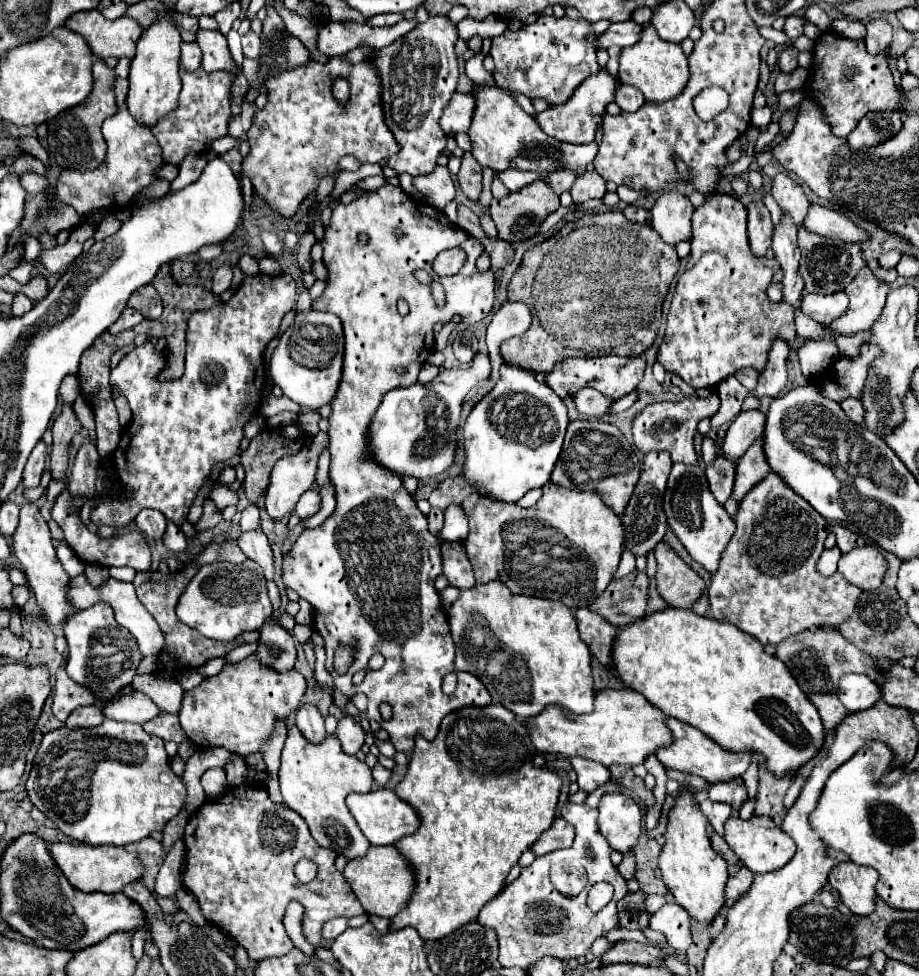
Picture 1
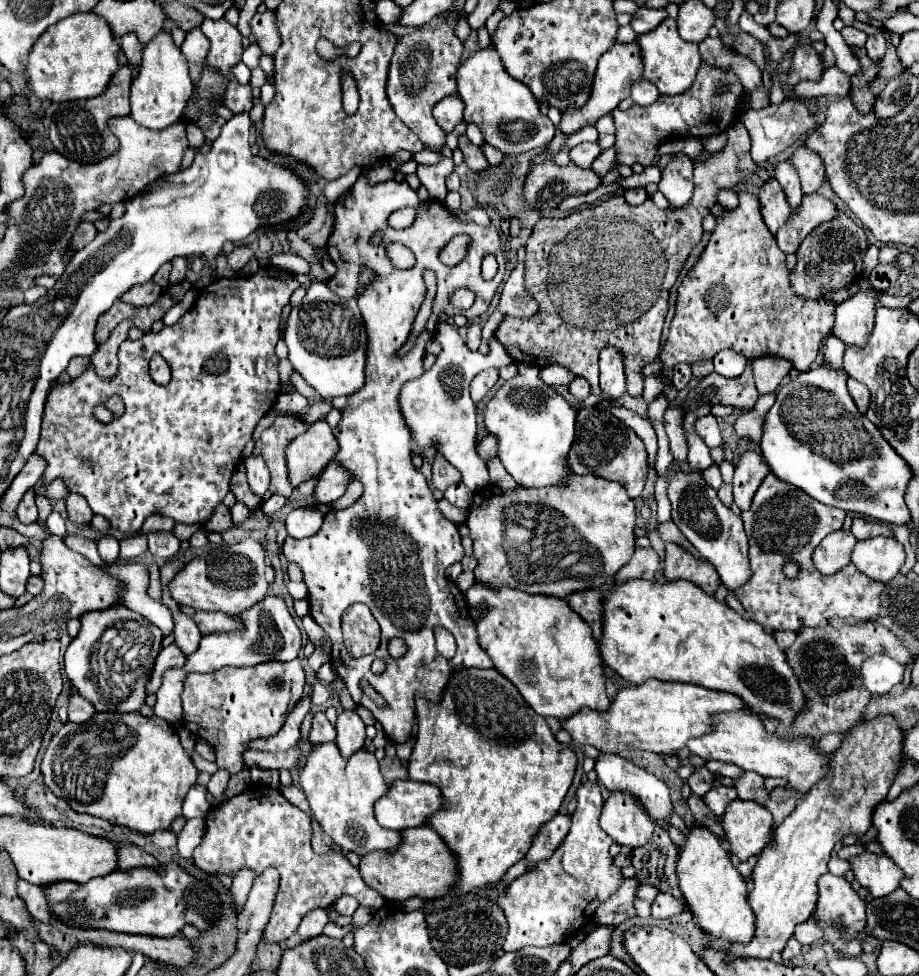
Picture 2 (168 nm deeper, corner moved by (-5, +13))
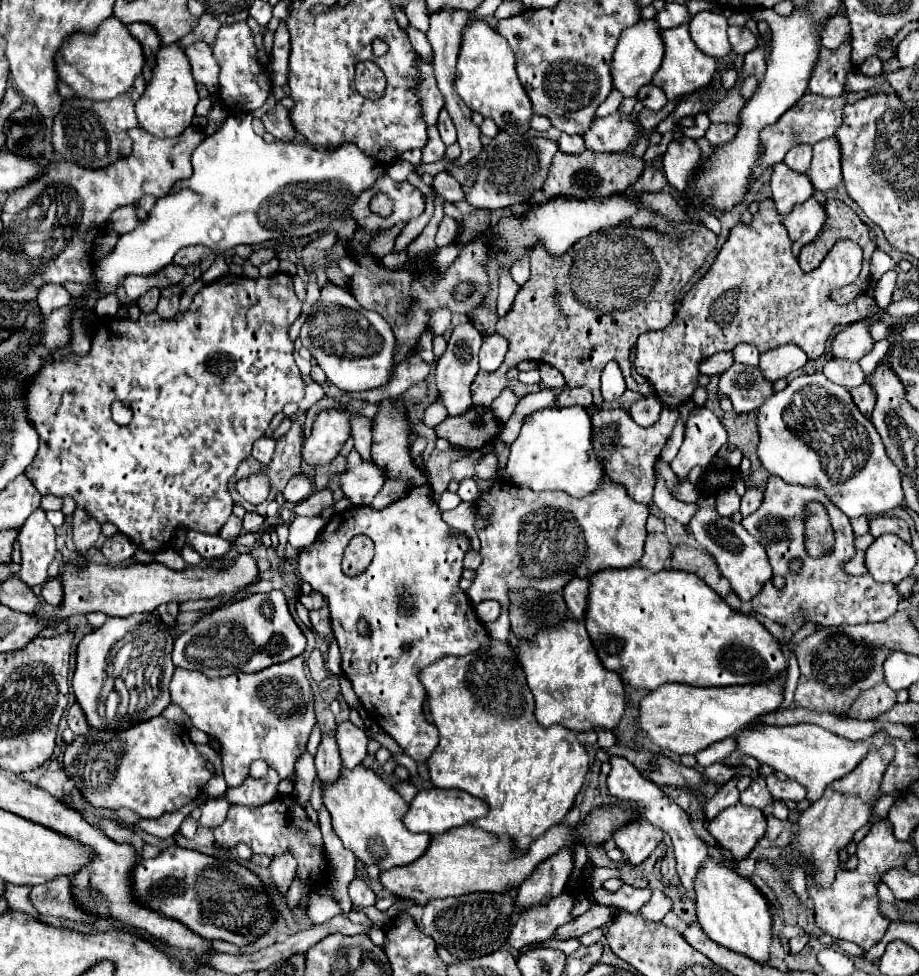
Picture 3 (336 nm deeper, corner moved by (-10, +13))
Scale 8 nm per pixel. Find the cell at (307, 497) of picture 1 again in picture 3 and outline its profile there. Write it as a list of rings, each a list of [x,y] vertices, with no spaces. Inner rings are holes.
[[[356,450],[346,458],[346,470],[340,474],[340,490],[356,506],[370,506],[372,498],[384,486],[386,478],[376,464],[364,462]]]

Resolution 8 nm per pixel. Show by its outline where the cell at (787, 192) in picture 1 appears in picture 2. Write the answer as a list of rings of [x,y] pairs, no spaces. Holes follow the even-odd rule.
[[[799,146],[789,160],[795,164],[795,168],[801,176],[801,186],[803,186],[805,194],[817,192],[819,186],[827,180],[821,156],[817,152],[813,152],[811,148]]]

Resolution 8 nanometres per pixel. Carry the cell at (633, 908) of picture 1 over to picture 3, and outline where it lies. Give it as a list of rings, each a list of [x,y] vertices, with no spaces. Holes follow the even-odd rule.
[[[592,906],[586,914],[578,916],[574,922],[562,926],[554,938],[558,940],[566,940],[566,938],[572,938],[572,936],[582,936],[584,932],[588,930],[594,930],[594,928],[602,928],[604,924],[612,922],[616,918],[620,908],[616,906]]]

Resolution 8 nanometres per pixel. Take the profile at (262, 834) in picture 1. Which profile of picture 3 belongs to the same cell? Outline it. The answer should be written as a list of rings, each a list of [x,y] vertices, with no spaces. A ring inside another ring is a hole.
[[[290,796],[276,798],[268,804],[262,804],[260,808],[248,808],[248,806],[230,806],[228,816],[224,824],[220,824],[214,830],[214,840],[216,846],[222,850],[234,850],[238,842],[244,842],[252,854],[264,854],[270,860],[276,856],[282,856],[284,852],[290,852],[296,862],[296,880],[300,882],[304,896],[300,898],[300,908],[308,908],[308,898],[314,892],[316,884],[322,884],[328,872],[328,860],[324,856],[324,846],[322,846],[322,834],[316,822],[312,822],[306,814],[306,810]]]

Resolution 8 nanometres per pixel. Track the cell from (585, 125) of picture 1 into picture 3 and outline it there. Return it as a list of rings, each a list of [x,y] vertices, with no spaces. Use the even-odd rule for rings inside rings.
[[[640,20],[638,24],[630,26],[622,32],[620,42],[616,46],[614,58],[612,58],[612,88],[618,90],[624,98],[634,98],[640,86],[646,86],[656,70],[660,68],[664,56],[664,44],[660,38],[660,28],[654,20]]]

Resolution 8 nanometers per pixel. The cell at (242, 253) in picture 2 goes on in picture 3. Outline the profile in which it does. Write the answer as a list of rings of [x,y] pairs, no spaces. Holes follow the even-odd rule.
[[[256,248],[248,260],[250,260],[254,266],[260,266],[260,264],[272,260],[272,258],[274,258],[274,252],[272,252],[270,248]]]

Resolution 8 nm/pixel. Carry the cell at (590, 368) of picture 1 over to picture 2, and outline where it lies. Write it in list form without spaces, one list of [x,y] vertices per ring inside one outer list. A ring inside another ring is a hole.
[[[605,348],[599,356],[599,366],[601,366],[601,390],[611,400],[617,400],[625,392],[625,372],[619,352],[615,352],[615,348]]]

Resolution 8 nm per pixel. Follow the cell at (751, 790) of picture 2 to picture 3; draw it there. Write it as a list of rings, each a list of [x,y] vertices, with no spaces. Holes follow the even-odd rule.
[[[768,776],[766,784],[768,784],[768,790],[772,792],[772,796],[776,796],[776,800],[800,802],[806,796],[806,790],[794,780],[780,780],[778,776]]]

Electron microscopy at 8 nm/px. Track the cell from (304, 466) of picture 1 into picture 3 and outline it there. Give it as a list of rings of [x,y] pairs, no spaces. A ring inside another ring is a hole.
[[[324,410],[316,416],[312,434],[302,444],[302,460],[312,466],[328,466],[350,438],[348,414],[336,410]]]

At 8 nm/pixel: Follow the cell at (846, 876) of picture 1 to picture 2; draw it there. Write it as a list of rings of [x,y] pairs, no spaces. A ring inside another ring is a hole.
[[[863,852],[857,858],[851,858],[851,870],[855,872],[855,880],[869,888],[871,896],[887,896],[901,886],[903,870],[889,858],[871,852]]]

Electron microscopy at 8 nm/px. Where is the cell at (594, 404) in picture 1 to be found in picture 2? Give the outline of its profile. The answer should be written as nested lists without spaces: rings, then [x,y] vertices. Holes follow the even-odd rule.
[[[575,378],[575,380],[569,384],[569,392],[571,392],[577,400],[585,400],[585,398],[589,396],[589,384],[587,384],[587,380]]]

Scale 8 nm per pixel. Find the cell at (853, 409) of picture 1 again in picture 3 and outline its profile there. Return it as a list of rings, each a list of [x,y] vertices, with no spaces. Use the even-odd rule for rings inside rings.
[[[860,384],[856,386],[854,390],[850,390],[852,398],[856,400],[856,406],[860,408],[860,412],[864,412],[864,416],[870,418],[872,410],[874,410],[874,402],[876,402],[876,396],[874,396],[874,390],[870,388],[870,384]]]

